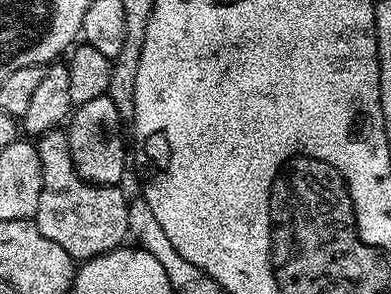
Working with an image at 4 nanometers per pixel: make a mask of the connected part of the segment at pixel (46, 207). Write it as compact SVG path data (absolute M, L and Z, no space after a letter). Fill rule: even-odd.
M66 131L44 132L42 136L38 137L35 150L37 158L41 162L39 170L41 198L37 198L37 210L33 217L37 230L41 230L41 234L45 234L45 238L49 238L49 242L57 242L57 246L61 246L61 250L65 250L65 254L69 254L71 259L76 262L92 260L95 256L112 252L113 249L120 247L126 241L123 239L128 239L129 236L127 231L129 196L122 192L122 187L114 184L90 184L89 181L79 177L69 154Z

